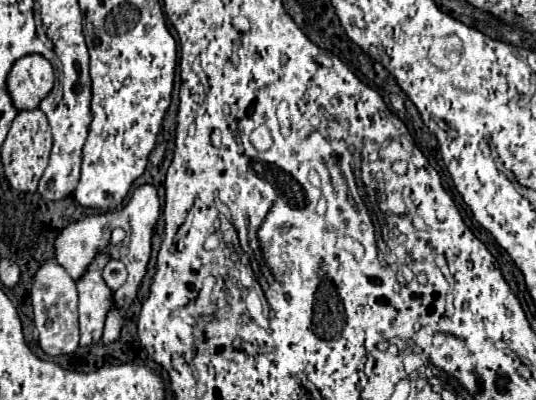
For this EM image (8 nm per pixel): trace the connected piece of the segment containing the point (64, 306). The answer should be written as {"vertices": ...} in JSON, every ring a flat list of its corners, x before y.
{"vertices":[[47,260,39,268,31,288,33,300,33,322,39,330,39,346,47,356,61,356,71,354,79,346,79,326,77,326,77,286,59,268,57,260]]}

